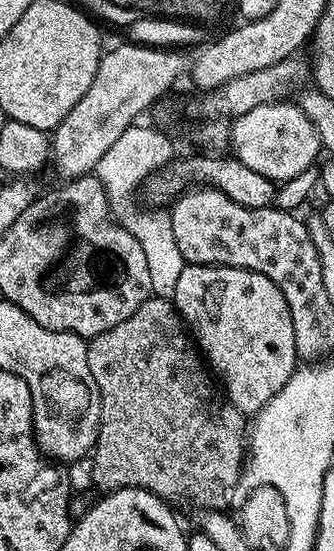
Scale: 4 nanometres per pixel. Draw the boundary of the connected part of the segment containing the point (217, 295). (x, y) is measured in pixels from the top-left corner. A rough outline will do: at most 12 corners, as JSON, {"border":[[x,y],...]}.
{"border":[[187,264],[173,301],[228,400],[290,380],[293,320],[252,270]]}

